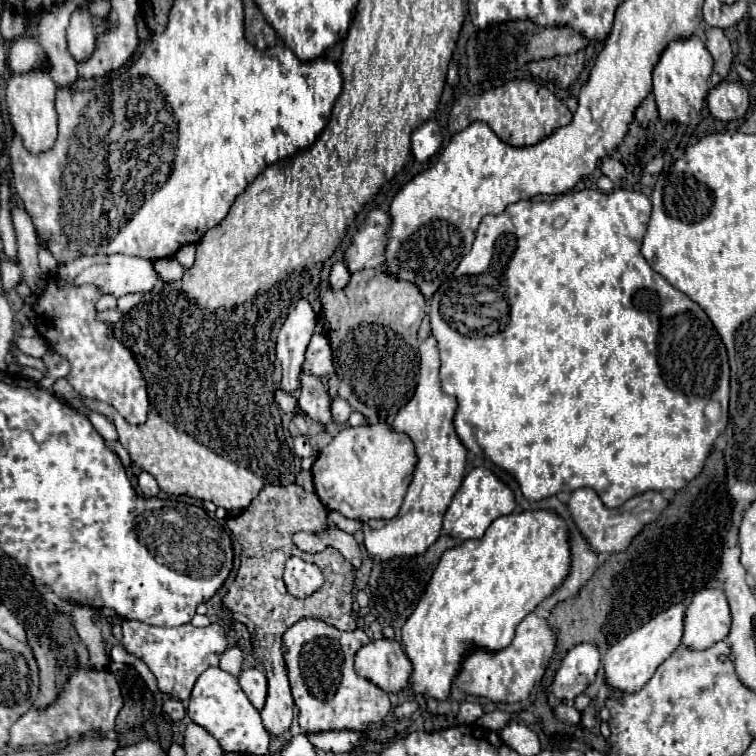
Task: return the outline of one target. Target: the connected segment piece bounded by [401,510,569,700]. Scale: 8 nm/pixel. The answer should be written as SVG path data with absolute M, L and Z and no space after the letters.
M545 510L501 516L487 528L483 538L467 540L447 550L441 556L423 598L419 600L413 614L407 618L405 626L401 628L403 650L413 664L409 690L413 694L425 694L435 700L447 700L451 694L451 684L455 676L461 672L463 660L467 658L471 648L485 648L489 652L505 650L513 640L517 624L527 614L531 614L539 602L553 594L567 574L567 526L559 516Z

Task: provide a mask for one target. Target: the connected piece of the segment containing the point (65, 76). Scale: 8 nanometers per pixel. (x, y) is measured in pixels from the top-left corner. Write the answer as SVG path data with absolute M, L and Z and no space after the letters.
M75 2L57 4L47 10L39 22L39 44L47 58L47 74L57 86L71 86L77 80L77 60L67 48L67 26L69 16L77 8Z

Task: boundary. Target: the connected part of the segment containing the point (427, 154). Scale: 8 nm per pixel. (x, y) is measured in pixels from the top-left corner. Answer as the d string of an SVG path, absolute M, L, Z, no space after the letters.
M433 120L423 122L411 136L411 150L419 162L427 162L441 146L441 130Z

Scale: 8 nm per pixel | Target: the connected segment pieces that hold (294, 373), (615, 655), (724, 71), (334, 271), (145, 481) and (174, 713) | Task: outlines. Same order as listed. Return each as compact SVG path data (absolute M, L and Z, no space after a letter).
M301 302L289 312L277 334L277 358L283 364L281 388L293 394L299 388L299 372L303 364L303 352L307 340L311 340L317 324L317 314L309 302Z
M675 604L667 612L661 612L659 616L649 620L645 626L627 634L625 638L621 638L617 644L613 644L607 650L607 654L603 658L603 668L605 668L605 682L611 690L621 692L621 694L625 694L625 692L635 694L649 682L649 678L655 674L657 666L663 660L667 660L667 656L671 656L671 652L675 648L679 648L679 644L681 644L683 612L685 612L685 604Z
M709 28L707 30L707 38L705 38L707 50L713 54L715 58L715 66L713 66L713 74L711 74L711 82L719 84L721 80L727 78L729 70L731 70L731 60L733 60L733 52L731 52L731 44L727 40L727 36L723 34L721 28Z
M335 262L333 266L331 266L331 274L329 274L329 284L335 288L335 290L341 290L347 282L349 282L349 272L347 272L347 268L345 268L345 264L343 262Z
M141 472L139 474L139 488L141 488L141 492L145 496L157 496L159 494L159 484L149 472Z
M169 698L169 700L163 704L163 712L169 714L173 720L177 720L177 718L183 718L183 716L185 716L185 706L183 706L183 702L177 700L177 698Z

